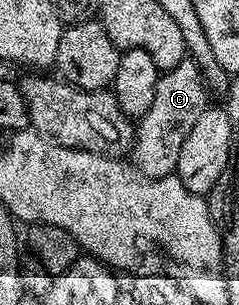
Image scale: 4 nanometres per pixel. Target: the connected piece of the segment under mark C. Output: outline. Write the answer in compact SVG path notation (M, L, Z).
M187 57L171 71L158 76L156 97L148 113L137 120L132 148L132 166L143 179L169 179L178 170L180 149L184 149L184 137L192 133L192 125L208 109L208 92L202 79L202 70Z

